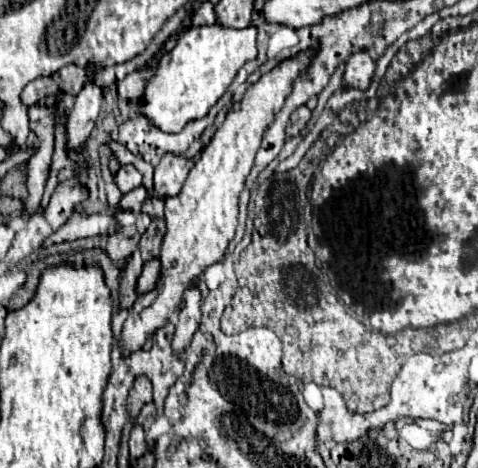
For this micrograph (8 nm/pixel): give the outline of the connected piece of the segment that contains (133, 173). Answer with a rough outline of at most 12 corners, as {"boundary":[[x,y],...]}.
{"boundary":[[120,165],[114,183],[122,193],[142,185],[142,175],[132,165]]}

